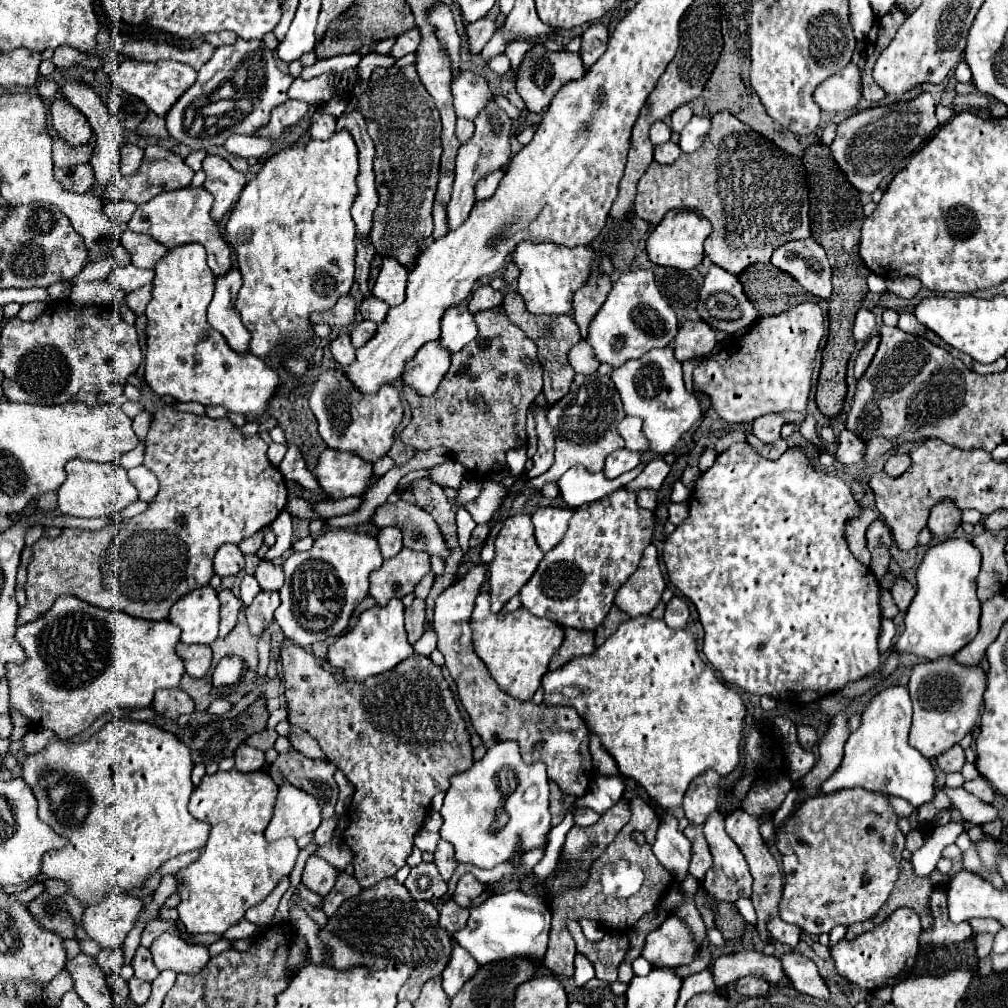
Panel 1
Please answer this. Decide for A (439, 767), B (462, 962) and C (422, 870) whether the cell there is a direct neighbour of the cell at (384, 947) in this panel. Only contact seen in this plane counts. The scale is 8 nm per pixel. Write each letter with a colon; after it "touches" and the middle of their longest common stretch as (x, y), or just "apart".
A: touches (379, 881)
B: touches (449, 960)
C: touches (414, 897)

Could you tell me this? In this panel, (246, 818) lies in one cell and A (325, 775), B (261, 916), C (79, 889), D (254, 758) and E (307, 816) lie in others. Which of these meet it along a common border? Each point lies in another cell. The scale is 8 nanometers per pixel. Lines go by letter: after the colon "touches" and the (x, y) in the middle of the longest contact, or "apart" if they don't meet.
A: touches (271, 777)
B: touches (266, 896)
C: touches (198, 819)
D: touches (249, 771)
E: touches (270, 820)

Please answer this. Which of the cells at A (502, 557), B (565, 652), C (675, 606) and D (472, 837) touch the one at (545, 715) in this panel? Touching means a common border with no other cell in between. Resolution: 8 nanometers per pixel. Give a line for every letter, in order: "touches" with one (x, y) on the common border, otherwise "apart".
A: touches (487, 574)
B: apart
C: apart
D: touches (523, 757)

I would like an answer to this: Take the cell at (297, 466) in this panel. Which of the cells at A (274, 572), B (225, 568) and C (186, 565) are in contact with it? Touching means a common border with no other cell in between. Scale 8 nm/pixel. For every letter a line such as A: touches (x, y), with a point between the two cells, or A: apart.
A: apart
B: apart
C: touches (281, 474)

